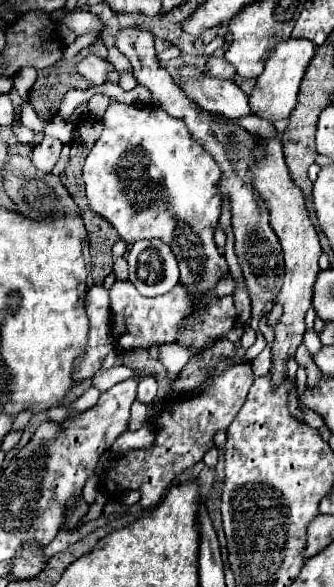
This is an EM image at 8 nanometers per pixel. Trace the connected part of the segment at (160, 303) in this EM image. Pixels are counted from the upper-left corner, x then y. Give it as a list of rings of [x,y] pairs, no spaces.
[[[115,281],[109,289],[111,295],[111,311],[113,311],[113,323],[111,333],[115,339],[115,345],[119,349],[137,349],[137,347],[149,347],[153,343],[173,343],[177,337],[177,325],[193,311],[193,305],[199,301],[193,295],[189,295],[185,289],[175,287],[169,293],[147,299],[129,281]]]

